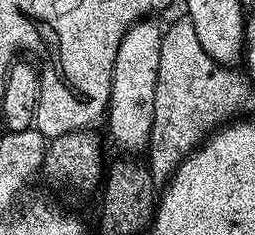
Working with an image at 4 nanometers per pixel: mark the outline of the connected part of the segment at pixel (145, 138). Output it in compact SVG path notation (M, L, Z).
M149 18L135 22L122 37L114 60L107 119L109 118L109 132L116 146L125 154L142 153L151 139L154 93L163 39L162 27L153 22L155 21Z

